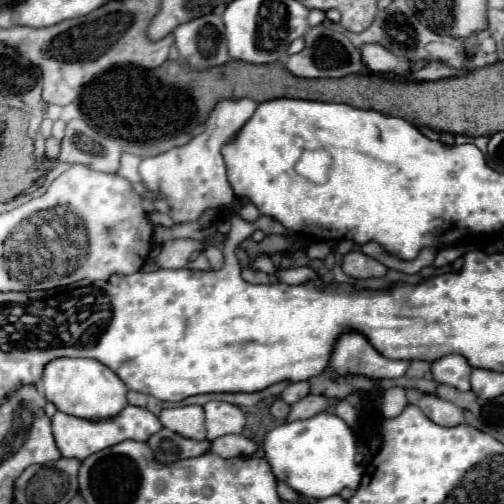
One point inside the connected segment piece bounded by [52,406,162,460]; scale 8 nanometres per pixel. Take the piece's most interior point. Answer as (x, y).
(75, 437)

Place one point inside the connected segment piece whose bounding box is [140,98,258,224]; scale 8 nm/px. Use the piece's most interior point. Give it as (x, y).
(192, 177)

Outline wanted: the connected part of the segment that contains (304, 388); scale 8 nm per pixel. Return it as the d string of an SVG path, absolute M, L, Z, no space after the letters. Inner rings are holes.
M294 382L294 384L288 384L286 390L282 392L282 400L286 404L294 404L298 400L302 400L306 394L310 394L310 384L308 382Z

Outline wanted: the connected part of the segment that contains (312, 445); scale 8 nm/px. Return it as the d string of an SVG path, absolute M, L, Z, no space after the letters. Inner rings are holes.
M320 412L312 418L292 424L278 424L264 438L264 454L276 480L288 484L298 494L318 500L340 494L342 488L356 490L362 468L356 466L356 442L352 430L332 412Z

